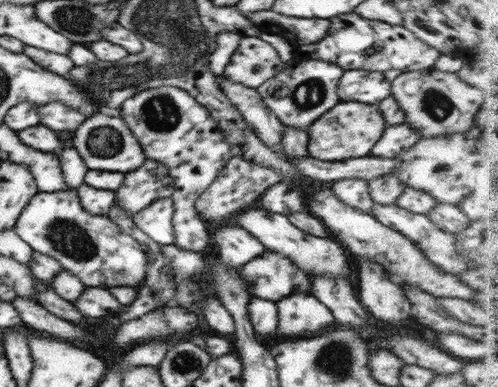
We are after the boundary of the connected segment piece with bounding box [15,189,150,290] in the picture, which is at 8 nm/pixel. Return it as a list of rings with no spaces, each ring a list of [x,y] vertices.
[[[77,190],[59,192],[38,192],[30,198],[15,225],[18,236],[27,242],[33,251],[56,259],[62,268],[76,276],[86,287],[102,286],[108,290],[113,287],[136,287],[144,282],[149,269],[149,256],[140,243],[124,233],[110,217],[87,212],[80,203]]]

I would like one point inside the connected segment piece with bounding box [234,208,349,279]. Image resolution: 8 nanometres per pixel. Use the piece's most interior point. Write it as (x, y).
(316, 256)

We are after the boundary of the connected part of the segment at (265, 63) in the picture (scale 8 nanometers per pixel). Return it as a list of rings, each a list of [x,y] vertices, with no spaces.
[[[242,37],[236,52],[230,56],[222,76],[246,87],[257,89],[284,68],[278,52],[260,38]]]

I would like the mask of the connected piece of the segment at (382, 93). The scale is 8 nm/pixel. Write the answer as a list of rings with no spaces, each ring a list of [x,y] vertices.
[[[352,70],[344,72],[338,84],[338,96],[342,100],[356,100],[366,104],[376,104],[390,96],[390,82],[382,72]]]

